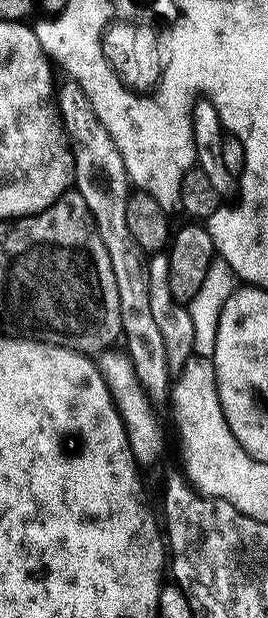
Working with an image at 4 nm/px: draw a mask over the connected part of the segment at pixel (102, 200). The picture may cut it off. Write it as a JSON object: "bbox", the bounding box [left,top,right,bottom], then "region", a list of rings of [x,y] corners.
{"bbox":[57,82,171,405],"region":[[[78,82],[67,83],[65,88],[57,91],[57,108],[69,135],[69,146],[73,148],[73,183],[83,201],[87,201],[91,217],[97,221],[99,237],[103,237],[103,245],[107,245],[111,257],[111,269],[115,269],[124,350],[133,362],[143,390],[154,404],[160,405],[164,399],[166,402],[170,398],[171,376],[167,369],[167,353],[163,350],[163,336],[151,314],[147,263],[135,237],[131,237],[131,229],[127,229],[127,201],[131,194],[129,174],[115,141],[111,141],[107,129],[93,112],[93,105],[83,88]]]}

